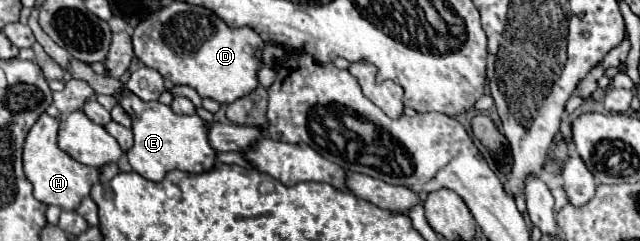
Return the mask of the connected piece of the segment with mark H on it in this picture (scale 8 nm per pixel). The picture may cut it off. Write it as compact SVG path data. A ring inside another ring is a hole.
M43 113L25 139L23 167L25 167L25 177L33 185L35 199L39 199L45 205L57 205L65 211L73 211L89 195L91 187L99 181L99 171L95 167L87 167L71 159L65 151L61 151L57 145L57 131L59 131L59 119Z

